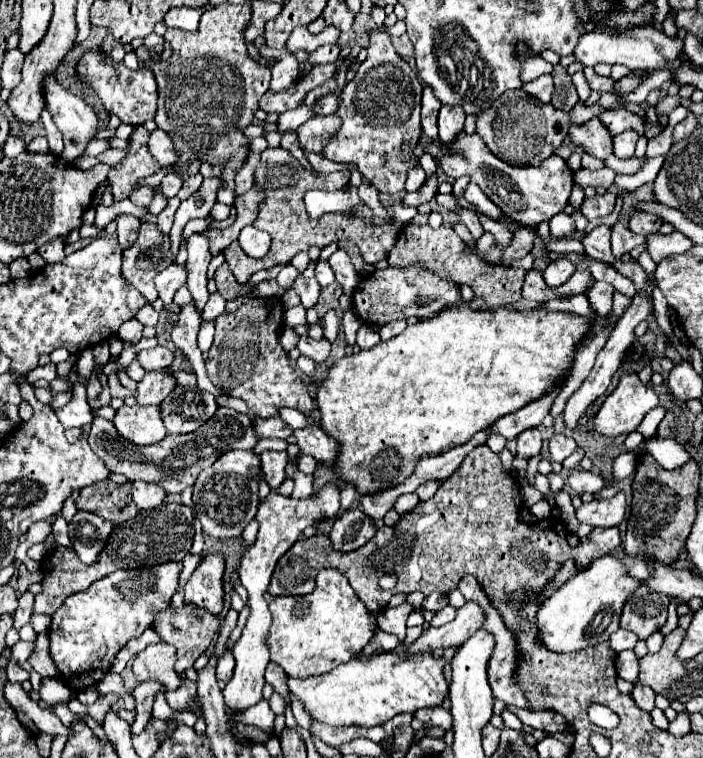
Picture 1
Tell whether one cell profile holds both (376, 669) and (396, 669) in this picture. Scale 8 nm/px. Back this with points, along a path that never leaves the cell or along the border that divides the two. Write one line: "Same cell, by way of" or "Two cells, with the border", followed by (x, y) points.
Same cell, by way of (394, 680)

